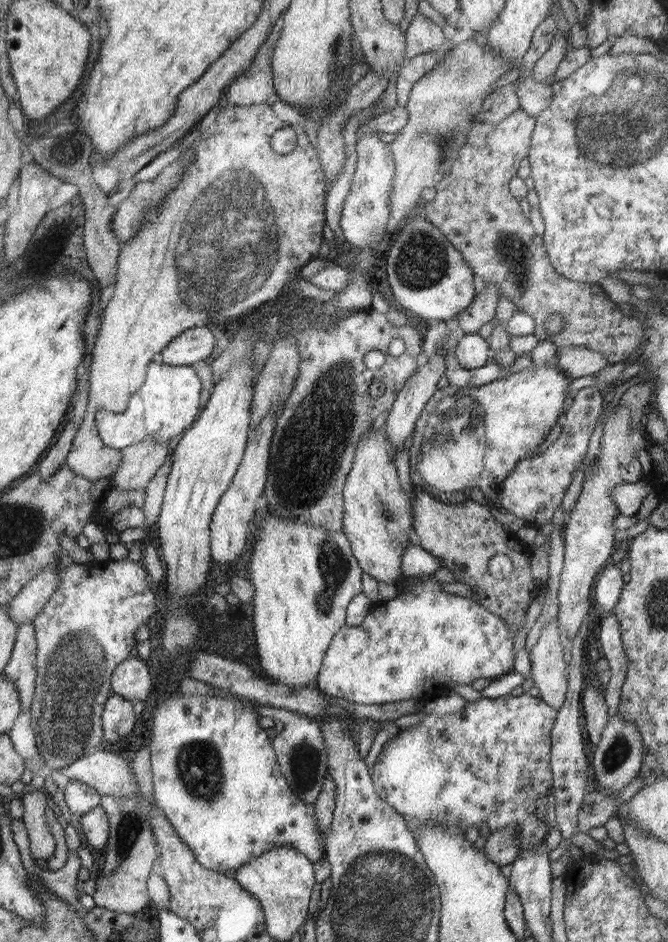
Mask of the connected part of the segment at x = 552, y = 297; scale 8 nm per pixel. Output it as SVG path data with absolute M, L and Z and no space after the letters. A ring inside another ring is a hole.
M521 107L496 125L476 123L459 148L458 158L449 174L434 186L435 198L425 202L421 212L461 252L473 274L480 276L485 284L497 284L501 302L506 299L507 303L516 305L519 311L534 318L536 330L533 339L537 342L549 339L558 346L583 346L605 356L610 365L627 361L640 348L640 344L644 343L642 322L632 315L622 314L600 284L574 282L558 274L544 248L543 235L534 231L530 220L522 213L520 201L510 192L510 179L517 175L522 160L528 156L535 126L535 117L526 114ZM552 314L562 314L562 331L558 335L544 331L544 322Z

